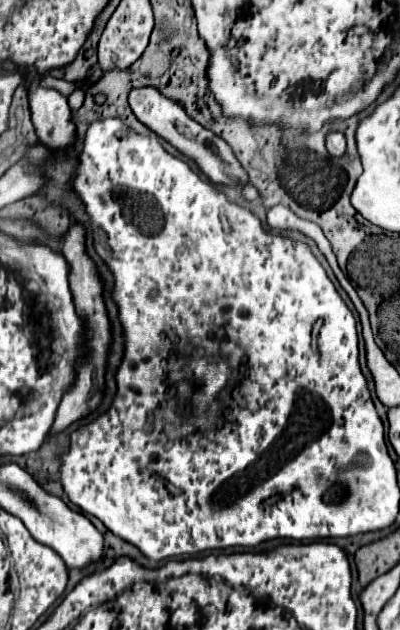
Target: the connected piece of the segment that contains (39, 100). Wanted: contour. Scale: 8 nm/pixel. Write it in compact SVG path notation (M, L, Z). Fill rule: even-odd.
M35 71L27 75L31 119L37 139L51 151L69 149L75 143L75 123L71 121L71 109L67 97L55 89L39 85Z

